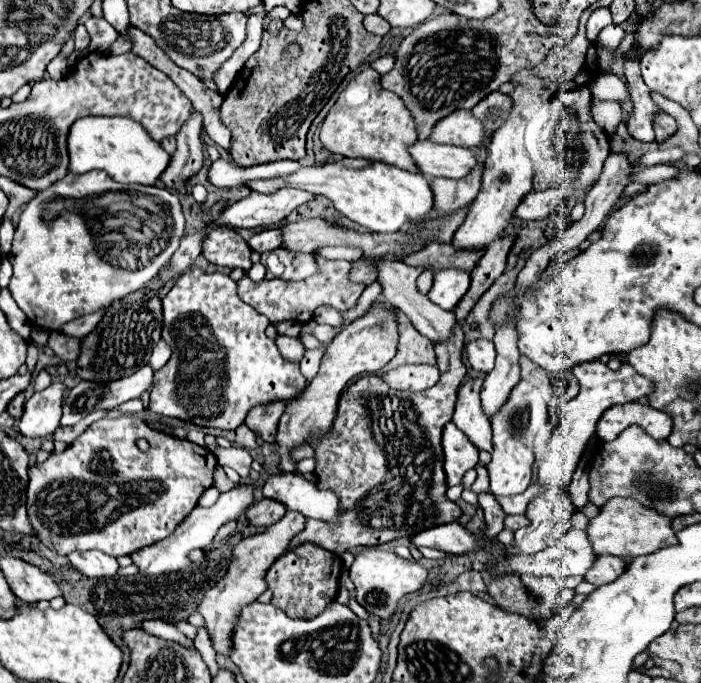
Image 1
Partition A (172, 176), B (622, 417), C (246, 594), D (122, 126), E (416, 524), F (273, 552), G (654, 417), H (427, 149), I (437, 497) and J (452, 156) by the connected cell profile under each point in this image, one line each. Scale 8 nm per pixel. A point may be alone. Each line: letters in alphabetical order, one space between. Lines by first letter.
A
B G
C F
D
E I
H J

